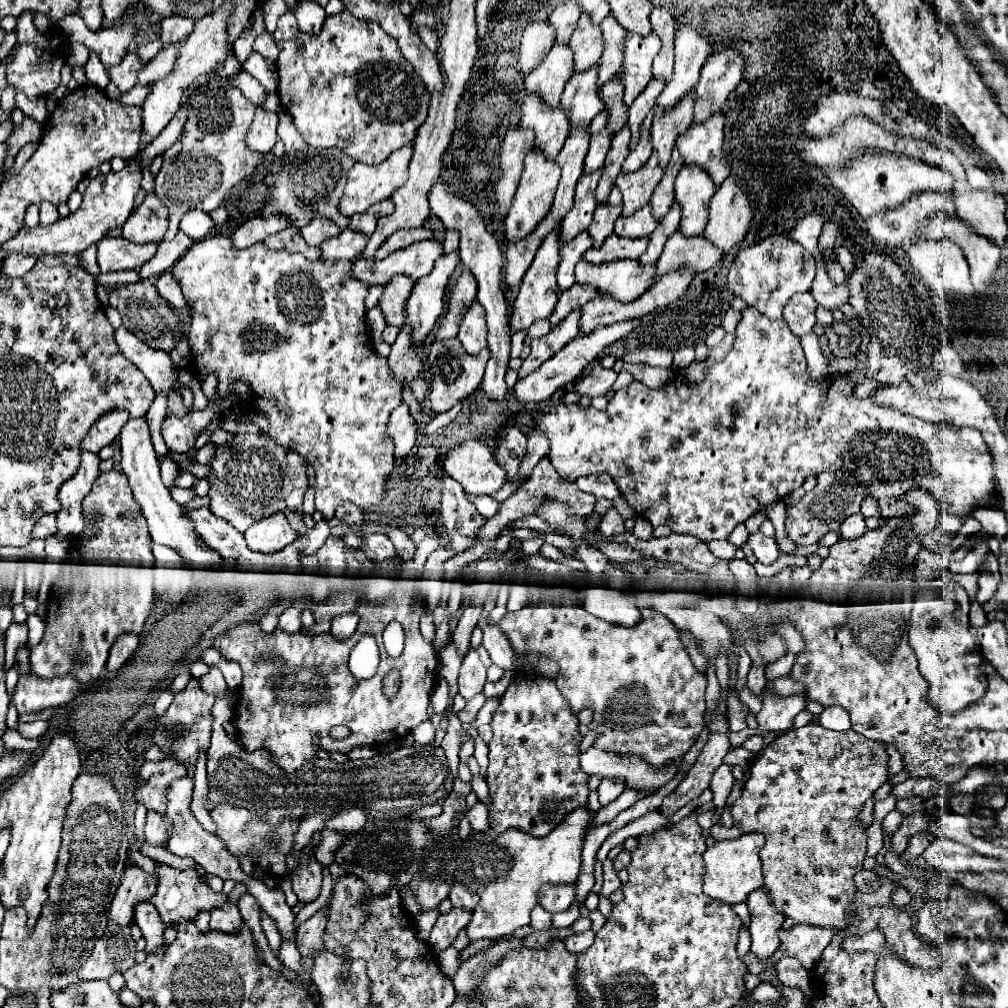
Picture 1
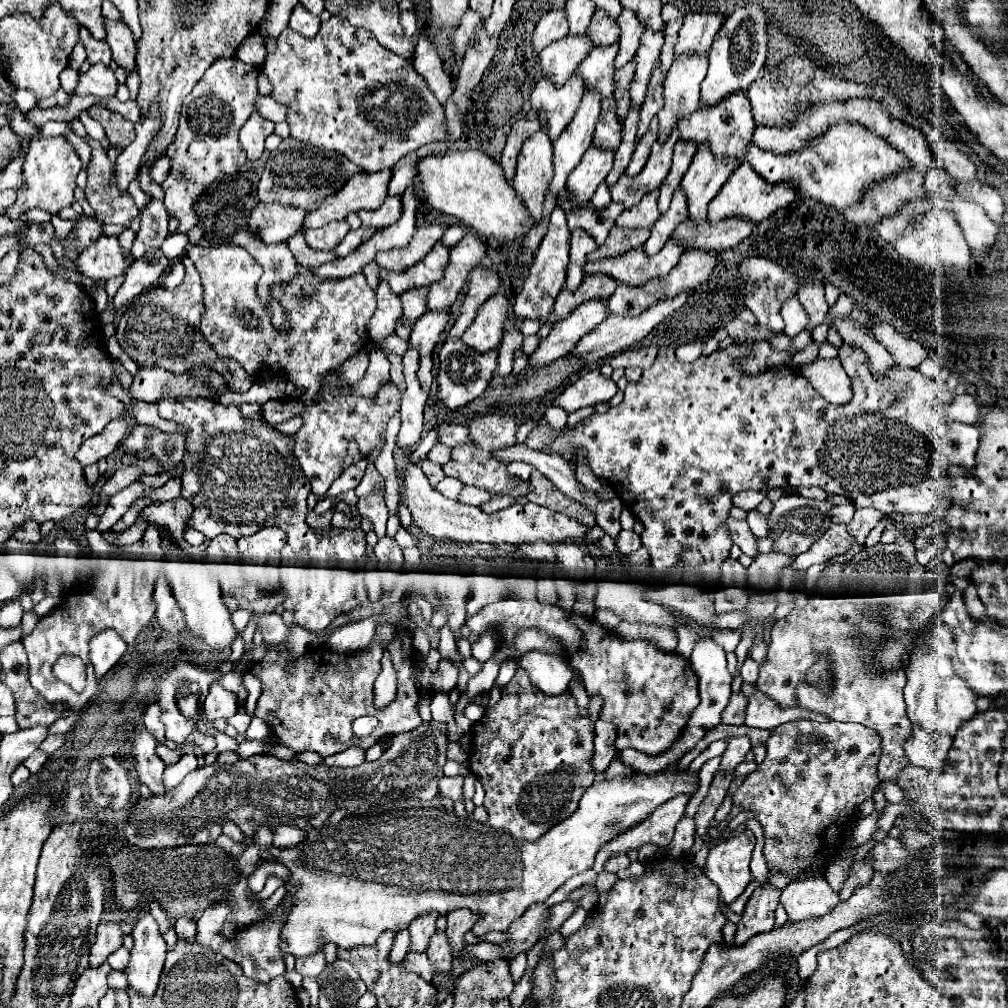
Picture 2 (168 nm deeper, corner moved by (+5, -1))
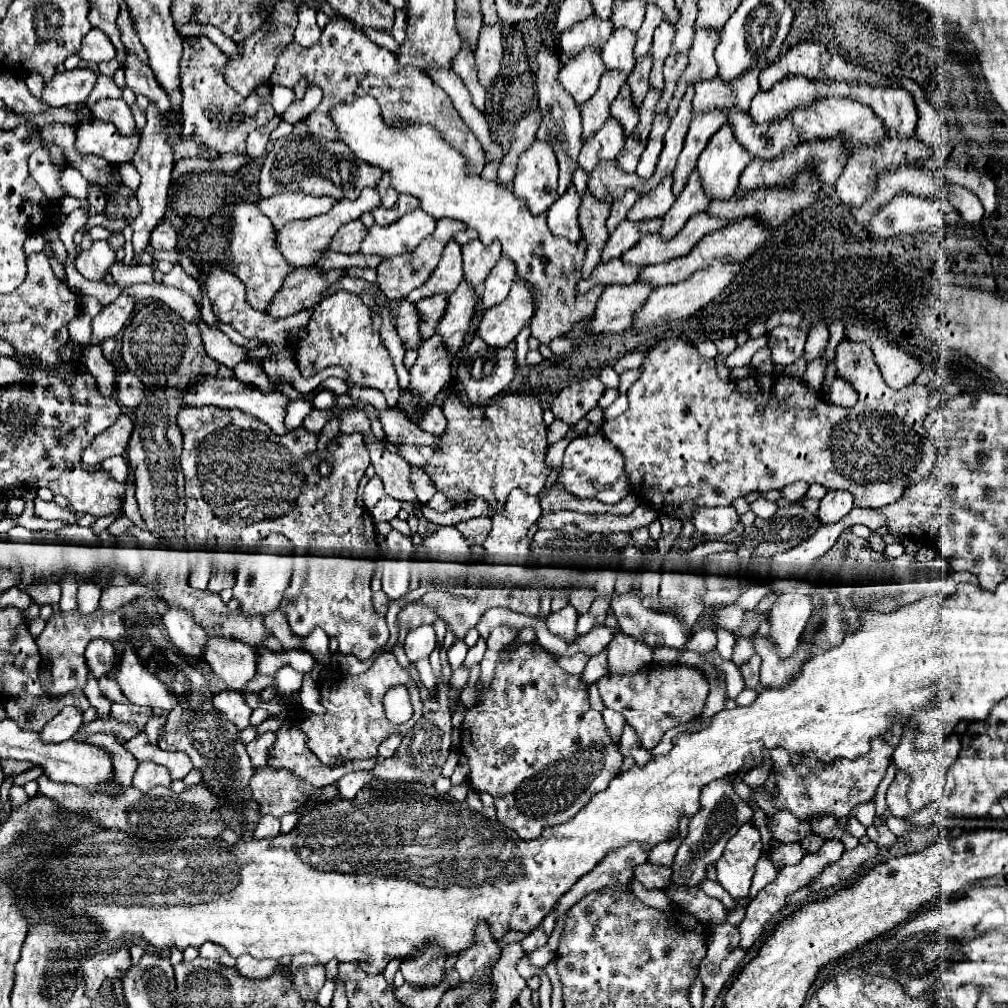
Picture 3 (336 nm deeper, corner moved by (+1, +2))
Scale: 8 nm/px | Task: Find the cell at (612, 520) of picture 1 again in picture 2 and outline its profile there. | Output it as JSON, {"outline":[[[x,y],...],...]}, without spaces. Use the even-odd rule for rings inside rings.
{"outline":[[[622,530],[616,538],[614,538],[614,544],[616,544],[616,550],[622,552],[622,554],[630,554],[634,550],[640,548],[640,536],[634,532],[634,530]]]}

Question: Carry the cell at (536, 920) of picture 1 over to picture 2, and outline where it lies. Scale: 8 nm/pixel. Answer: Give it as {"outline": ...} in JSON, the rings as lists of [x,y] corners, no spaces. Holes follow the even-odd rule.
{"outline":[[[520,953],[517,957],[510,960],[510,973],[514,978],[515,984],[517,984],[522,978],[527,966],[527,954]]]}

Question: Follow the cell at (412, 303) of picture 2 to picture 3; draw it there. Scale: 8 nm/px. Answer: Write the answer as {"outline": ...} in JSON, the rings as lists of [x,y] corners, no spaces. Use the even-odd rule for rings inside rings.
{"outline":[[[442,293],[442,297],[424,297],[416,303],[416,309],[420,313],[420,335],[422,339],[430,339],[436,333],[436,327],[446,311],[448,295]]]}

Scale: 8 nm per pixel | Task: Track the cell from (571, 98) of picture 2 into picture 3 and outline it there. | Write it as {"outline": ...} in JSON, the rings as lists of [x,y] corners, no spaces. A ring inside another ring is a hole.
{"outline":[[[590,45],[562,67],[558,79],[562,87],[574,97],[576,105],[582,105],[596,93],[604,73],[606,65],[602,61],[602,49]]]}

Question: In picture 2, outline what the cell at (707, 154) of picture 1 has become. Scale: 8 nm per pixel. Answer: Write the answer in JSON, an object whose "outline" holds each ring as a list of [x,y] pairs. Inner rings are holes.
{"outline":[[[734,92],[734,94],[726,96],[714,108],[700,108],[700,110],[692,112],[690,116],[686,116],[686,120],[678,122],[678,132],[680,132],[682,140],[696,142],[698,146],[708,144],[716,158],[732,158],[738,164],[742,164],[746,160],[746,150],[752,144],[754,128],[756,128],[756,124],[754,124],[752,112],[750,112],[750,100],[746,100],[746,96],[742,92]]]}

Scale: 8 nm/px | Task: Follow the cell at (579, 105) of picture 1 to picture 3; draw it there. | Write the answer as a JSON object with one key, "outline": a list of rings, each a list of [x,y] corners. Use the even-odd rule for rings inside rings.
{"outline":[[[616,29],[610,37],[610,41],[602,47],[602,59],[606,63],[606,69],[622,69],[626,75],[634,69],[634,45],[636,45],[636,33],[630,29]]]}

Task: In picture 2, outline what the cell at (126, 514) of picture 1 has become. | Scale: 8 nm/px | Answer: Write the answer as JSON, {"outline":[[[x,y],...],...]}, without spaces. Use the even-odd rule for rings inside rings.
{"outline":[[[146,522],[146,530],[142,534],[140,544],[142,544],[142,558],[156,558],[156,560],[164,558],[164,550],[160,546],[160,532],[156,524]]]}

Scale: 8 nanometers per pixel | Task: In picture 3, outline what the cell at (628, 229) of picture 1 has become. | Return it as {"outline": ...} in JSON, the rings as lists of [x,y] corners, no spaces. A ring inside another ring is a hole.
{"outline":[[[664,177],[656,189],[652,189],[650,193],[642,195],[636,201],[636,205],[628,211],[628,221],[664,217],[670,211],[670,207],[674,205],[674,201],[676,197],[672,193],[672,177]]]}

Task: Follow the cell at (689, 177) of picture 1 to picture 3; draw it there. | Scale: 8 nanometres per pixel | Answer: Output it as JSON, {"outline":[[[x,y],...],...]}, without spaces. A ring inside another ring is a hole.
{"outline":[[[726,123],[710,139],[710,145],[698,159],[698,171],[704,189],[712,197],[732,197],[738,189],[744,167],[754,157],[738,143],[732,127]]]}

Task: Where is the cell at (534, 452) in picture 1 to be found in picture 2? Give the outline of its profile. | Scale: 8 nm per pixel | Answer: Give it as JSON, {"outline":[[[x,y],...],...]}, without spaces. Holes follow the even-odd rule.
{"outline":[[[464,486],[464,490],[462,490],[462,494],[460,494],[458,500],[464,502],[464,504],[482,506],[482,504],[486,504],[488,500],[492,500],[496,496],[498,496],[496,492],[484,492],[482,488],[476,488],[476,486]]]}

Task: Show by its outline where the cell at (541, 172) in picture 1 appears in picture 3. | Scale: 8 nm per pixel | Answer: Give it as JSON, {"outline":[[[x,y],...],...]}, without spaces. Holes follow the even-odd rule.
{"outline":[[[534,141],[530,145],[530,149],[526,153],[522,153],[522,157],[518,161],[512,193],[528,203],[528,209],[530,209],[532,215],[540,215],[540,213],[546,213],[550,209],[550,205],[558,199],[556,189],[558,189],[558,163],[556,163],[556,155],[554,155],[554,151],[552,151],[552,147],[548,143]]]}

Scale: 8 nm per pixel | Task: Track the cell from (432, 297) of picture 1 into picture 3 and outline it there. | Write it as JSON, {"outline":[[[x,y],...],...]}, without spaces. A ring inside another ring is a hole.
{"outline":[[[474,239],[470,241],[470,245],[462,247],[462,255],[464,255],[464,281],[476,287],[490,275],[490,269],[502,257],[502,247],[500,241],[494,241],[492,245],[486,247],[478,239]]]}

